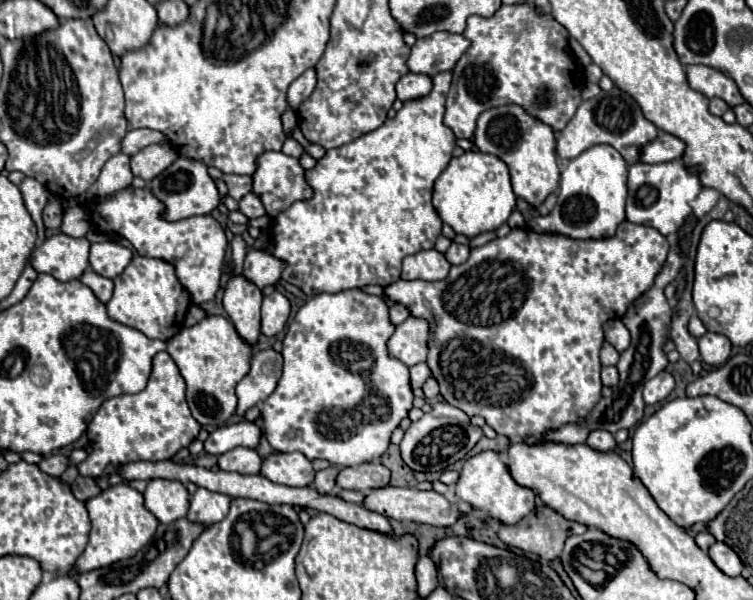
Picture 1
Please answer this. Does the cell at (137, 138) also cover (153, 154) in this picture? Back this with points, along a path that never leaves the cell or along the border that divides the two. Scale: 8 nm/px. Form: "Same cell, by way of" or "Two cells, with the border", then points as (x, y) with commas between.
Two cells, with the border (131, 156), (136, 155), (136, 153), (139, 153), (142, 149), (144, 149), (144, 147), (148, 147), (148, 145), (155, 145), (167, 142)

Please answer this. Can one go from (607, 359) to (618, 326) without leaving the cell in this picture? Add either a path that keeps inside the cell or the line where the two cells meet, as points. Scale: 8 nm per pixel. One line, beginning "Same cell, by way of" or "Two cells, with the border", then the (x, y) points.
Two cells, with the border (604, 339), (608, 341), (608, 343), (611, 343), (614, 346), (614, 349), (616, 349), (616, 351), (618, 351), (618, 353), (620, 354)

